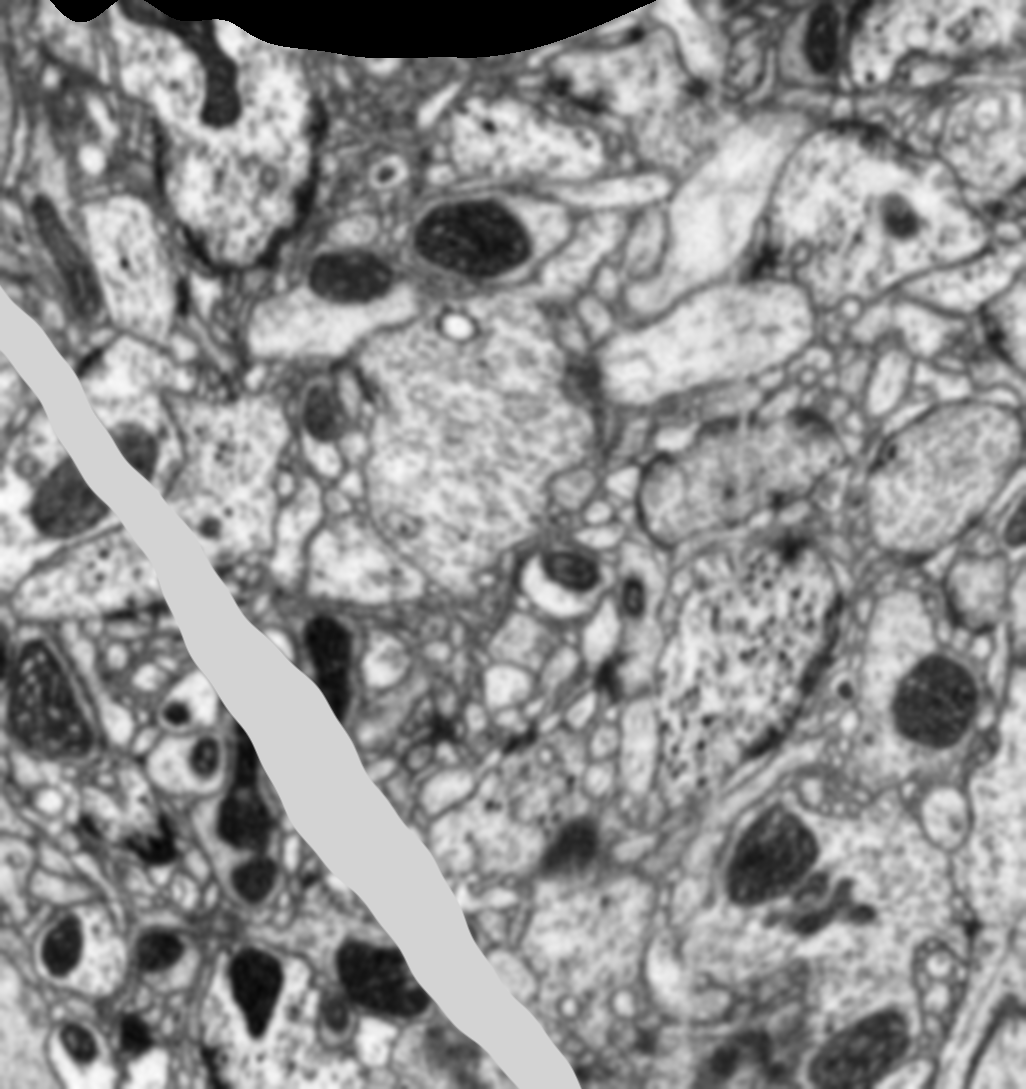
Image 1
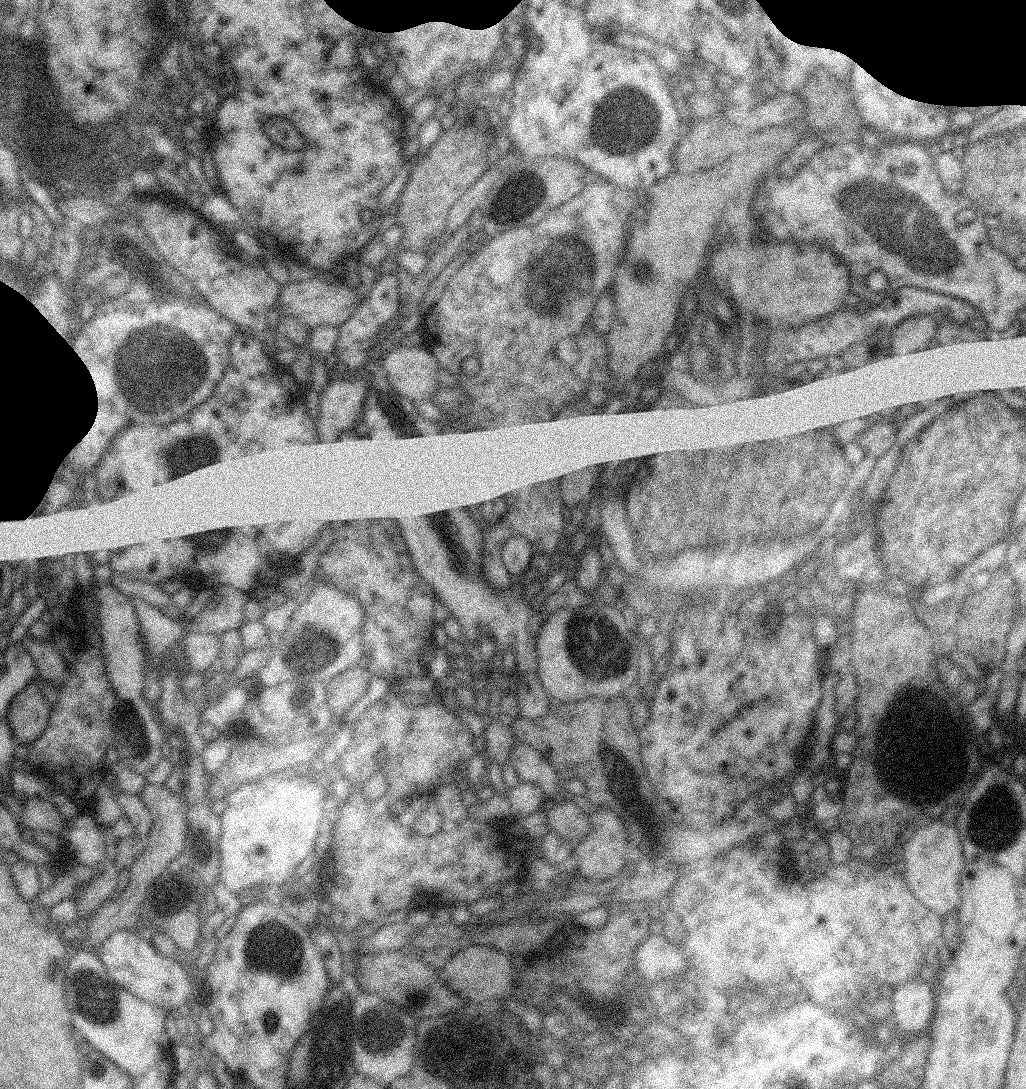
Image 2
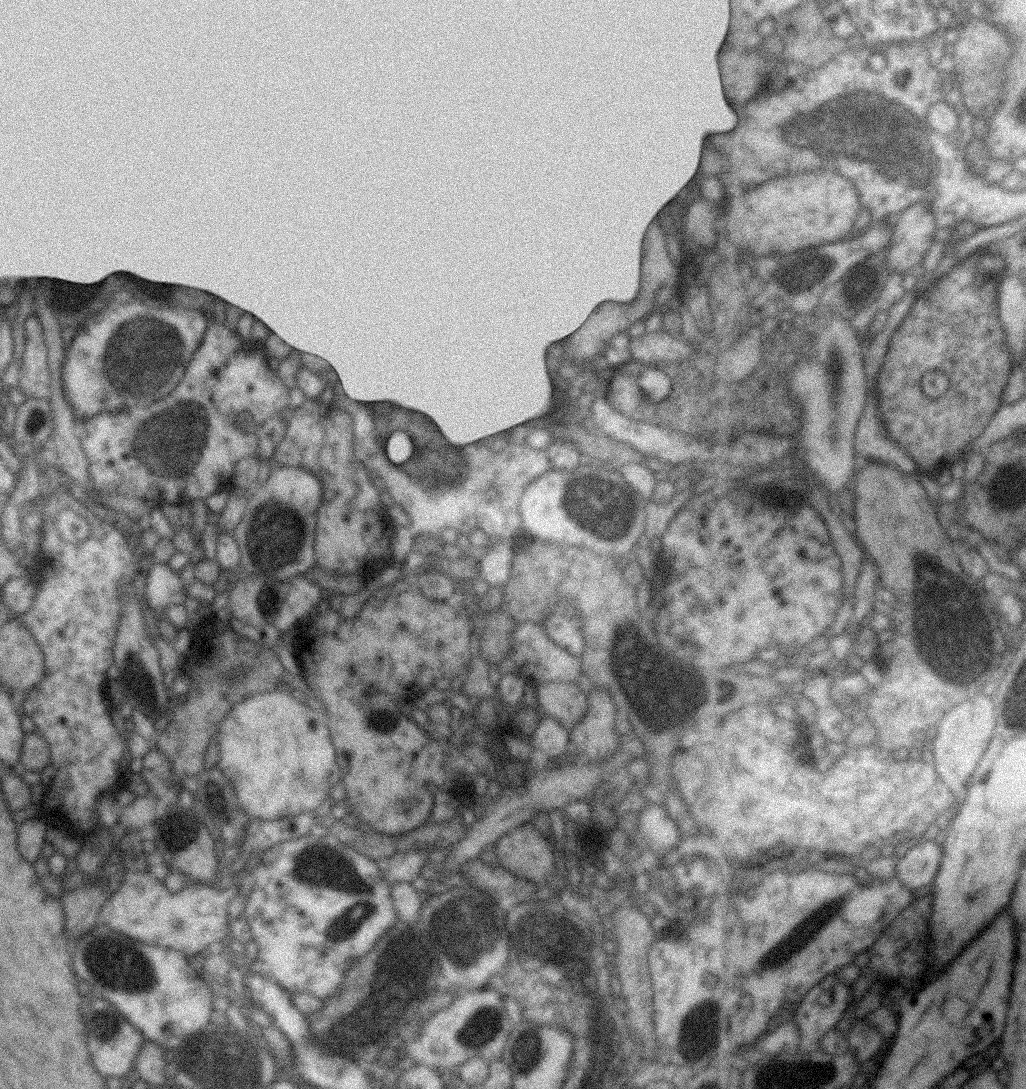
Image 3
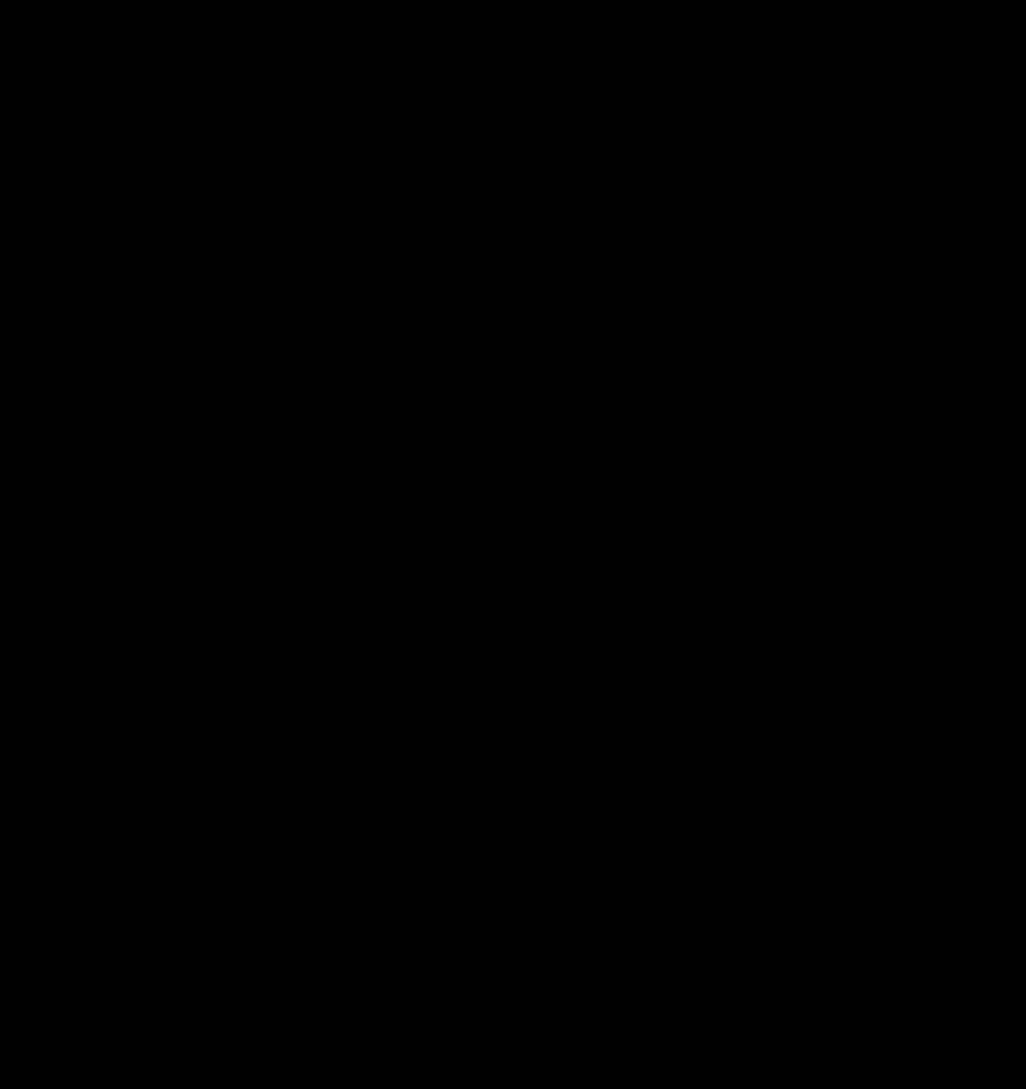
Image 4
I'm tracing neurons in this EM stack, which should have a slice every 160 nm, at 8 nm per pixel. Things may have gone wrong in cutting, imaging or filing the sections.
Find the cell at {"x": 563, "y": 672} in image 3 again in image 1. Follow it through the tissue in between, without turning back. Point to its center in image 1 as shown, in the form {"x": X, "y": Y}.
{"x": 503, "y": 687}

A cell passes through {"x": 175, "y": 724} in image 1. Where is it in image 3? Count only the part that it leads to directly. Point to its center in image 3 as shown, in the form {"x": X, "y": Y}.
{"x": 278, "y": 534}

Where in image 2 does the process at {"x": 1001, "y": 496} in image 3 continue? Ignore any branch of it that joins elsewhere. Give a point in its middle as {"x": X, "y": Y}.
{"x": 986, "y": 620}

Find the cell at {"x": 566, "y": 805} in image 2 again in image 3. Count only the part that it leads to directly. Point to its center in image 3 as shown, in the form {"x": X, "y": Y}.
{"x": 567, "y": 704}

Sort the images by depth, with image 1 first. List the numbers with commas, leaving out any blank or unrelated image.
1, 2, 3

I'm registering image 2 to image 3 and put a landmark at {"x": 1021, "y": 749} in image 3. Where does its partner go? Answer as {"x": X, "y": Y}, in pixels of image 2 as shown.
{"x": 992, "y": 872}

